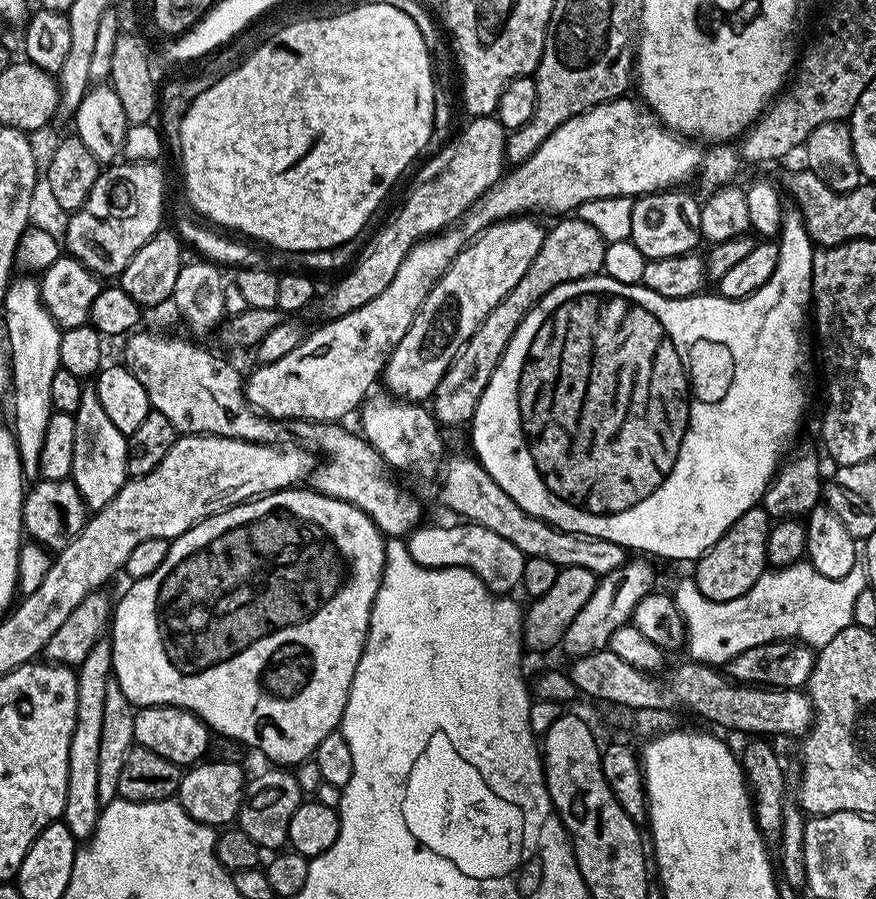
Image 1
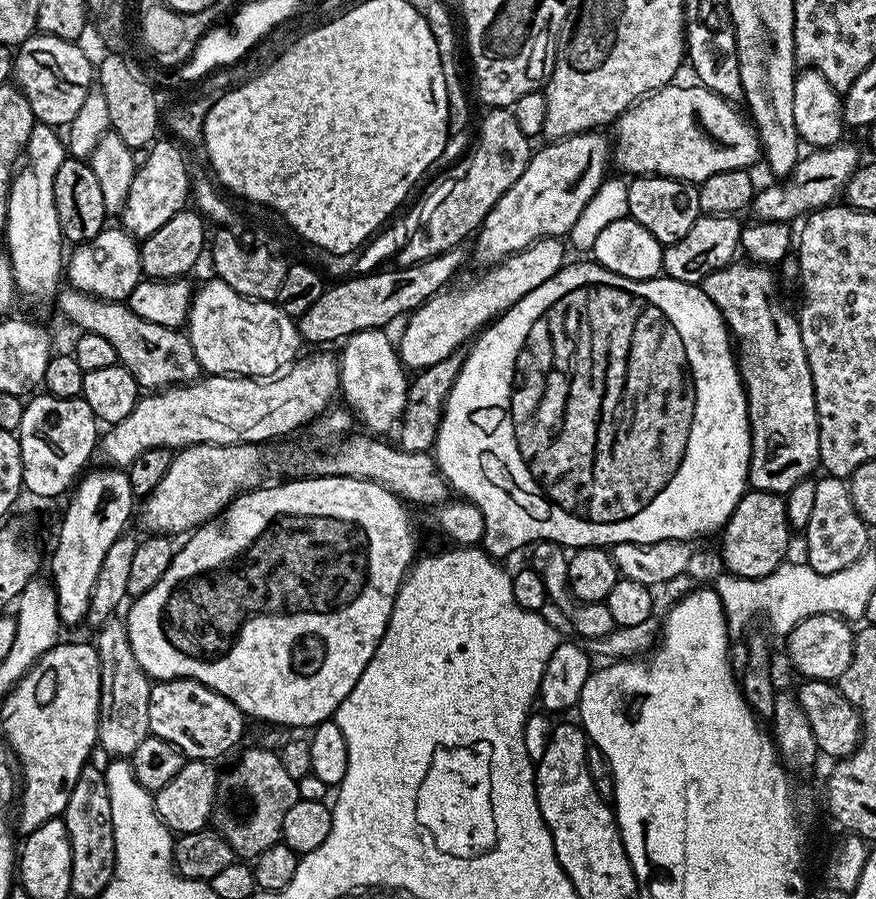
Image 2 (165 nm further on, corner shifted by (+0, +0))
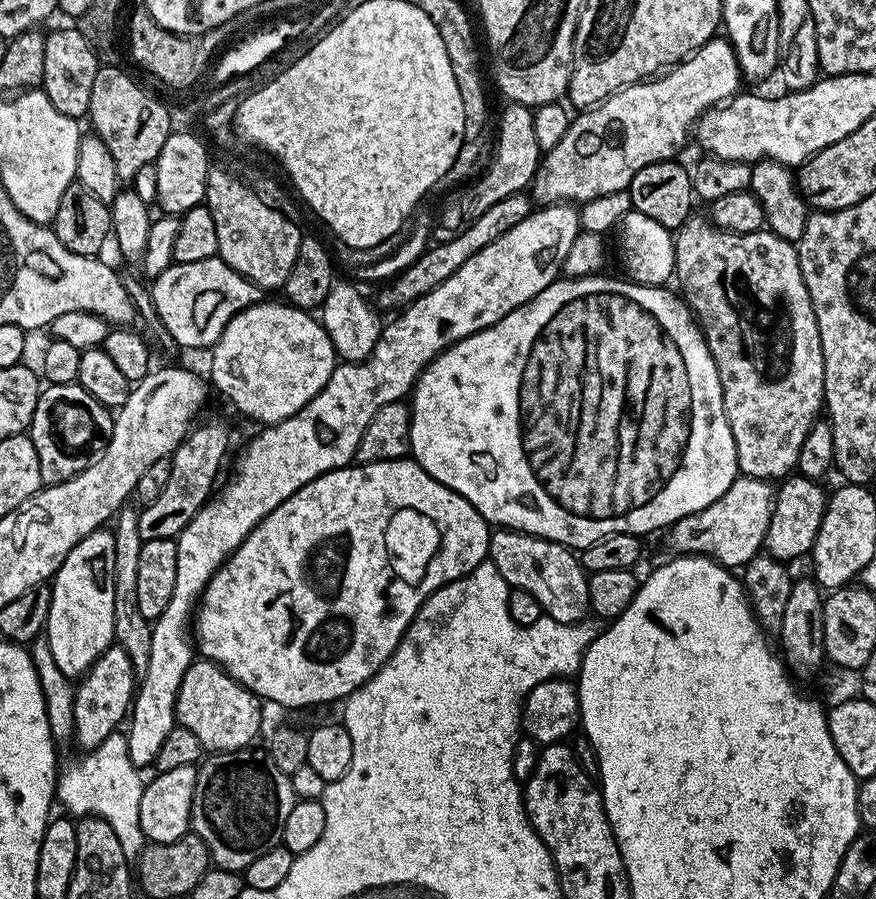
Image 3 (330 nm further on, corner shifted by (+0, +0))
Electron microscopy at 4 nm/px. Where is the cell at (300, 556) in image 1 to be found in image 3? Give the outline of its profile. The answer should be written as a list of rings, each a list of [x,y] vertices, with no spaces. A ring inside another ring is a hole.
[[[411,458],[402,460],[374,460],[361,463],[359,466],[336,468],[333,472],[322,474],[318,478],[314,478],[314,482],[302,486],[302,490],[298,490],[293,496],[286,498],[286,502],[282,502],[282,506],[278,506],[266,518],[262,518],[262,522],[258,522],[258,526],[254,526],[254,530],[248,535],[246,540],[242,542],[242,546],[238,546],[236,553],[212,576],[212,580],[208,583],[207,588],[205,588],[203,596],[199,597],[198,611],[194,616],[195,647],[203,659],[212,660],[216,664],[219,664],[220,667],[230,673],[239,684],[246,686],[255,696],[260,697],[261,701],[268,703],[269,700],[270,703],[281,704],[284,708],[308,708],[311,704],[328,704],[331,700],[337,700],[337,702],[343,701],[354,689],[363,686],[383,664],[388,663],[388,659],[394,654],[397,646],[399,646],[401,638],[406,634],[410,622],[418,614],[420,607],[422,607],[440,587],[444,584],[451,584],[453,580],[460,580],[462,577],[470,575],[479,564],[485,563],[485,561],[489,559],[489,539],[490,525],[488,521],[485,520],[484,515],[480,513],[469,500],[462,498],[454,490],[447,488],[442,482],[438,482],[426,469]]]

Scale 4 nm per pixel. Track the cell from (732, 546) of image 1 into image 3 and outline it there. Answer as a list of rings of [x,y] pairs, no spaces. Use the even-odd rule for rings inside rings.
[[[799,474],[789,475],[779,481],[772,501],[772,517],[766,530],[764,548],[774,558],[793,562],[799,556],[807,557],[814,546],[818,526],[822,526],[822,514],[828,505],[829,493],[823,483]]]

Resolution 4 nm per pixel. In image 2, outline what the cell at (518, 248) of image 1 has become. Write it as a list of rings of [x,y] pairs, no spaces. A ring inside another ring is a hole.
[[[600,130],[590,132],[579,132],[577,136],[571,136],[565,140],[553,140],[545,143],[545,148],[537,147],[532,156],[528,159],[526,170],[522,170],[522,178],[494,202],[490,214],[480,223],[478,231],[475,233],[476,240],[476,260],[480,266],[491,266],[499,264],[501,260],[514,253],[529,248],[534,242],[545,238],[564,238],[578,222],[578,214],[586,210],[586,202],[594,198],[598,186],[609,175],[608,164],[610,168],[610,140],[604,137],[605,133]]]

